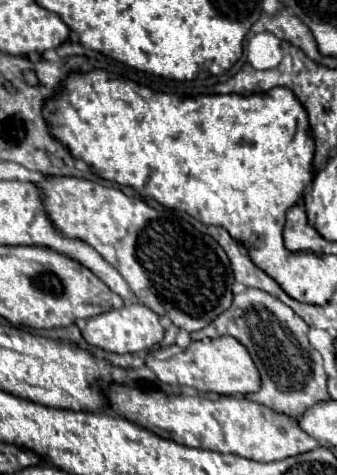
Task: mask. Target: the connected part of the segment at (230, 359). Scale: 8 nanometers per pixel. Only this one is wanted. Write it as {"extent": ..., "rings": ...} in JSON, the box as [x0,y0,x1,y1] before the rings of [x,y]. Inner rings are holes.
{"extent":[147,336,261,396],"rings":[[[219,336],[215,340],[191,342],[187,348],[179,348],[177,344],[167,348],[157,348],[147,354],[147,366],[155,372],[157,380],[169,386],[189,386],[199,392],[233,396],[233,394],[249,394],[261,388],[261,374],[245,346],[237,342],[233,336]]]}

